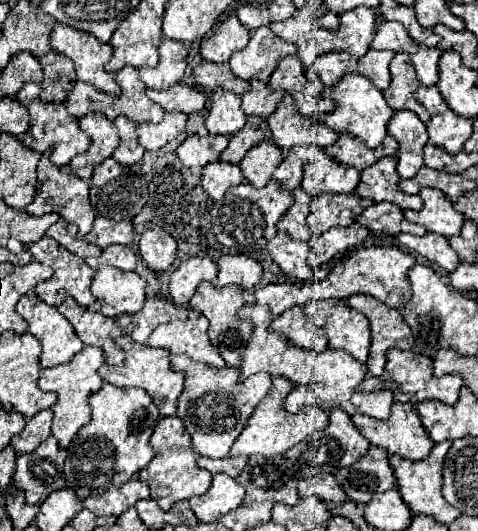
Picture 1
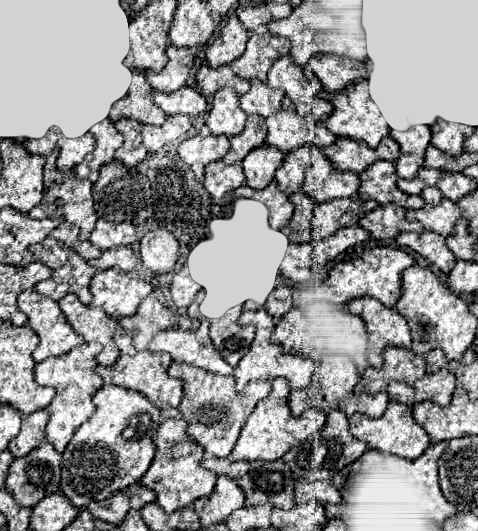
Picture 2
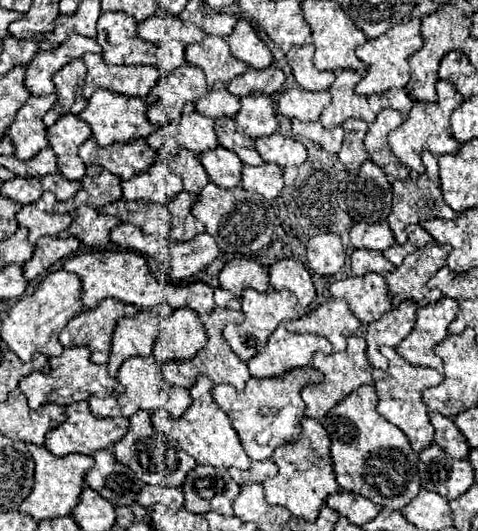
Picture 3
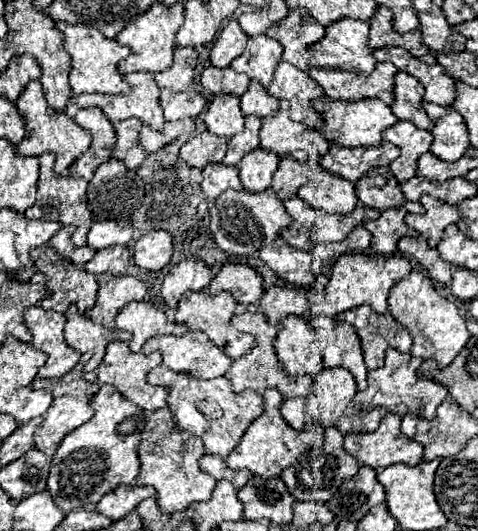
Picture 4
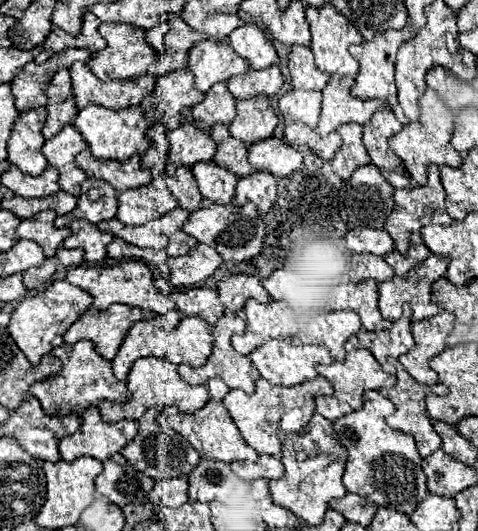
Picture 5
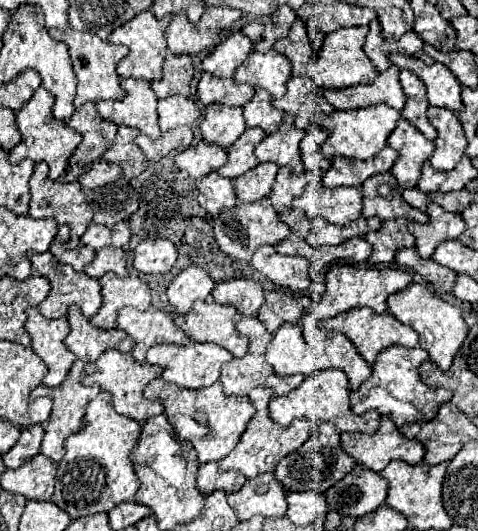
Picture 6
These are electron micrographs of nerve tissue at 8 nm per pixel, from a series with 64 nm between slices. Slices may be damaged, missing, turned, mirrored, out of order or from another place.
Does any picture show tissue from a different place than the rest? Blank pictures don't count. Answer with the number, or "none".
none

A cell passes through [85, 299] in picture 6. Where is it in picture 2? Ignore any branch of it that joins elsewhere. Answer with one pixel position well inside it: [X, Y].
[71, 274]

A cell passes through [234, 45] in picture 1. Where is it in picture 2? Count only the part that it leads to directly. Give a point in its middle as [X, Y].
[231, 44]

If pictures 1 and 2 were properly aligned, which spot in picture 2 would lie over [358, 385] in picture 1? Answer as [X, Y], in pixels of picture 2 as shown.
[357, 383]

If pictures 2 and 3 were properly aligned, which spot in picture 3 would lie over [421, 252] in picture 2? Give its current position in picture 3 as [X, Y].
[55, 254]

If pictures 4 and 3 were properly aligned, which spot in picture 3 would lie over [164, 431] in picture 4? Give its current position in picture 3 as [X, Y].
[312, 441]

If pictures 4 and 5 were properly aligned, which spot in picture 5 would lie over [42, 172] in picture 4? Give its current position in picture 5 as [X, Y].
[434, 178]

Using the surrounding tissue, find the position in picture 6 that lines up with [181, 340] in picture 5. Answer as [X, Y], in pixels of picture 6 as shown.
[301, 347]

